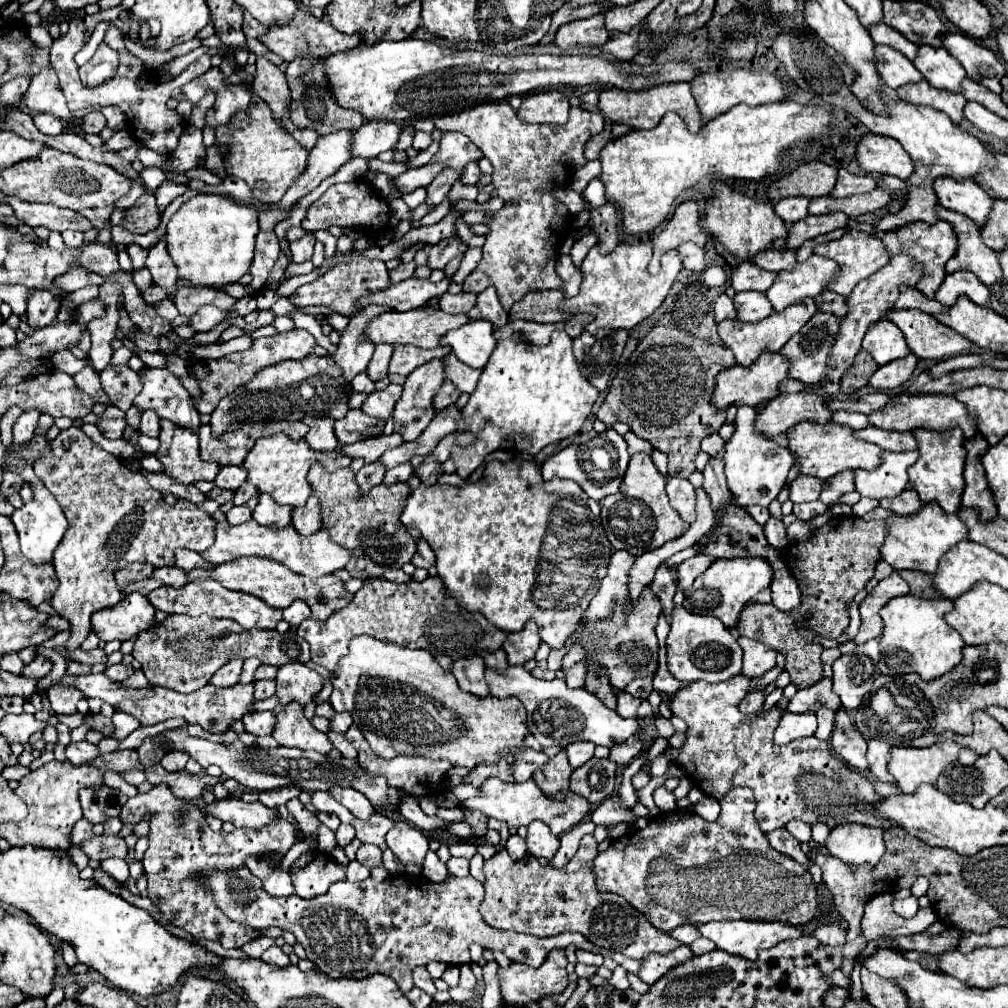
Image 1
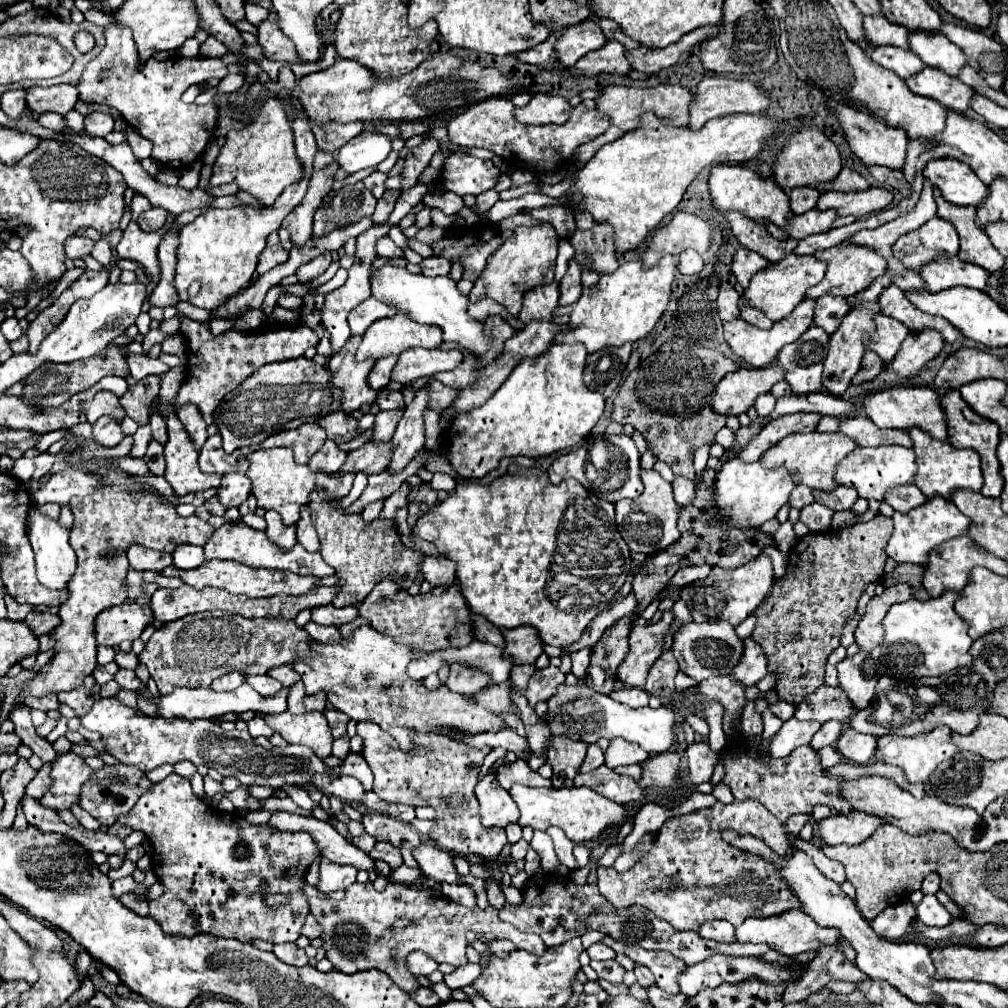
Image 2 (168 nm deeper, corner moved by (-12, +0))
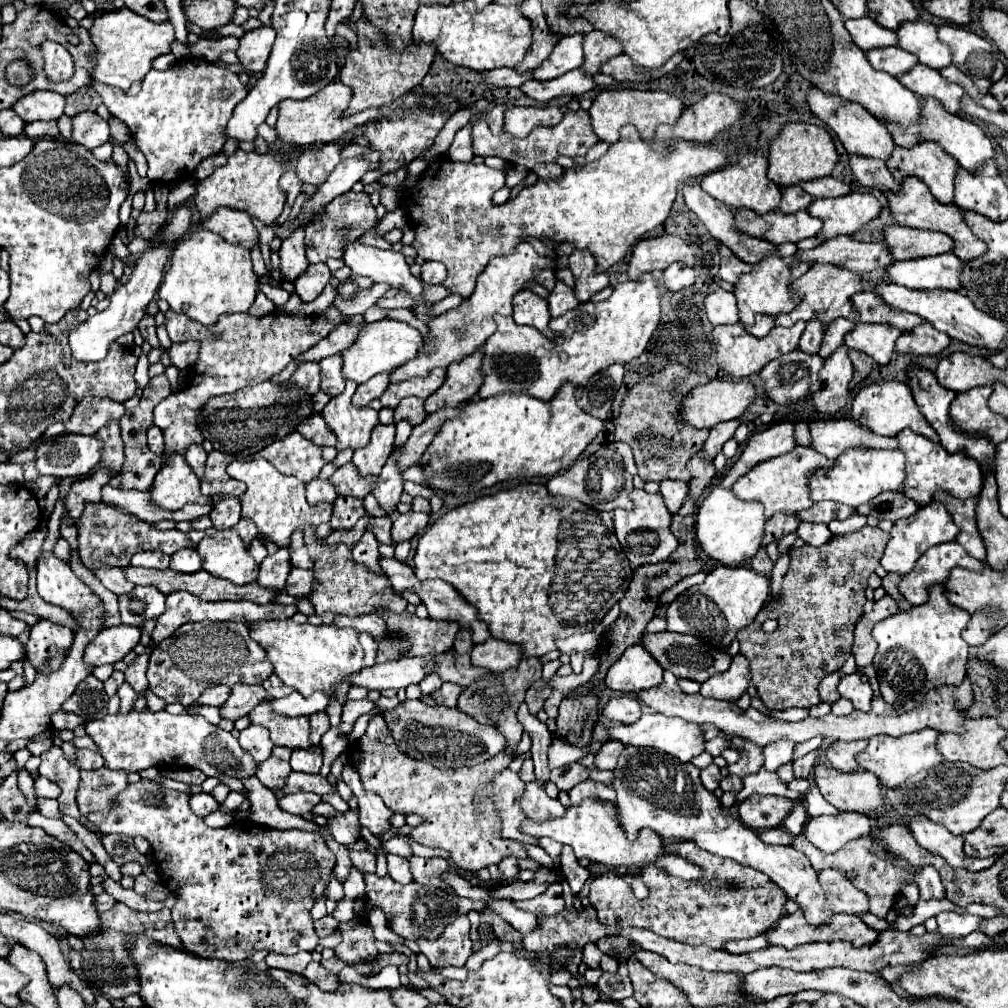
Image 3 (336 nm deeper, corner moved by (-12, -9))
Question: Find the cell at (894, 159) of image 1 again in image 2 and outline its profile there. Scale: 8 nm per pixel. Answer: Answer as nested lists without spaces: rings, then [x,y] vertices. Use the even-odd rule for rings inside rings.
[[[828,99],[828,107],[836,111],[838,121],[846,133],[846,139],[850,143],[850,149],[862,159],[866,165],[884,165],[890,169],[904,169],[906,163],[906,147],[908,147],[908,135],[902,129],[894,129],[882,123],[882,119],[874,119],[866,109],[854,109],[846,103],[836,103]]]

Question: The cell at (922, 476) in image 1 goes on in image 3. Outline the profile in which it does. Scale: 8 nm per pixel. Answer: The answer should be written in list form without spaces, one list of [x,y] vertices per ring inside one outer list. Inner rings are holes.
[[[910,430],[898,432],[896,440],[898,440],[898,448],[906,456],[904,494],[910,496],[918,506],[926,506],[936,490],[946,490],[960,500],[978,496],[978,492],[982,490],[982,470],[978,468],[976,460],[970,460],[970,456],[962,456],[962,452],[950,454],[940,444],[934,444],[928,438],[914,434]]]

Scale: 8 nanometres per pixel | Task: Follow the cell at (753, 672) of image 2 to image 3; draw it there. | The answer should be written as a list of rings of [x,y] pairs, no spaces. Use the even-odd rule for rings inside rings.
[[[736,654],[732,658],[732,664],[726,672],[712,676],[710,680],[702,682],[700,694],[706,698],[724,698],[724,700],[738,700],[750,682],[750,670],[748,660],[742,654]]]

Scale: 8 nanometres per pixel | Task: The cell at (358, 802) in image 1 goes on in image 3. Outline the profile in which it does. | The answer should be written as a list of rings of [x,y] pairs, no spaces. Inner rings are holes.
[[[290,772],[286,782],[284,782],[284,788],[276,792],[276,798],[282,798],[286,794],[292,794],[292,792],[316,792],[316,794],[328,794],[336,790],[334,786],[330,786],[330,782],[320,776],[320,774],[306,774],[306,772]]]

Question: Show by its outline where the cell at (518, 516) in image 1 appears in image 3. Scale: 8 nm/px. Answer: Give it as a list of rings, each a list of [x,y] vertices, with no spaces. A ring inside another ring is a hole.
[[[532,482],[518,484],[510,490],[502,490],[494,496],[478,498],[474,502],[458,506],[458,508],[446,512],[444,516],[440,516],[432,526],[428,526],[428,530],[424,530],[424,534],[418,540],[418,548],[416,548],[416,556],[414,556],[414,572],[416,572],[418,580],[440,578],[440,580],[446,580],[448,584],[452,584],[456,588],[456,592],[478,610],[478,620],[482,620],[488,626],[488,632],[494,638],[502,638],[506,642],[520,644],[524,658],[530,658],[530,656],[540,658],[540,656],[556,650],[556,638],[566,638],[566,636],[572,636],[572,634],[592,632],[594,626],[602,622],[606,612],[614,604],[620,602],[620,598],[624,596],[624,592],[626,592],[626,588],[632,580],[630,562],[626,560],[626,556],[622,552],[622,546],[620,546],[620,542],[614,534],[612,512],[598,512],[594,508],[586,508],[586,504],[582,504],[578,500],[566,500],[566,498],[550,496],[548,490],[542,484],[532,484]]]

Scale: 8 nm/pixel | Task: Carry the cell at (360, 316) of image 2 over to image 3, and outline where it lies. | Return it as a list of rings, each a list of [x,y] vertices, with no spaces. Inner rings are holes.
[[[344,322],[336,330],[332,330],[326,338],[322,338],[318,344],[314,344],[310,350],[302,352],[302,356],[294,358],[294,362],[298,362],[298,364],[320,362],[322,358],[338,354],[338,352],[346,350],[356,340],[356,336],[358,336],[360,330],[362,330],[362,326],[352,326],[352,324]]]

